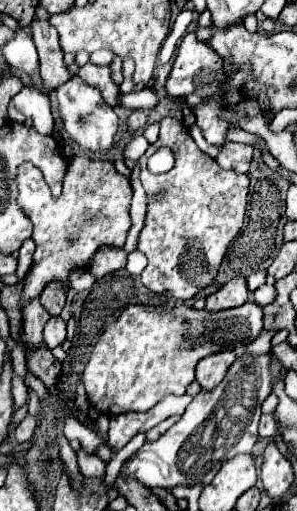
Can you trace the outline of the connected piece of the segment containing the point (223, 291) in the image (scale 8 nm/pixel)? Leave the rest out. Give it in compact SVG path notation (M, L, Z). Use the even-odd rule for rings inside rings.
M232 278L226 282L216 294L206 298L206 310L208 312L218 312L226 308L236 308L248 300L248 288L244 278Z

